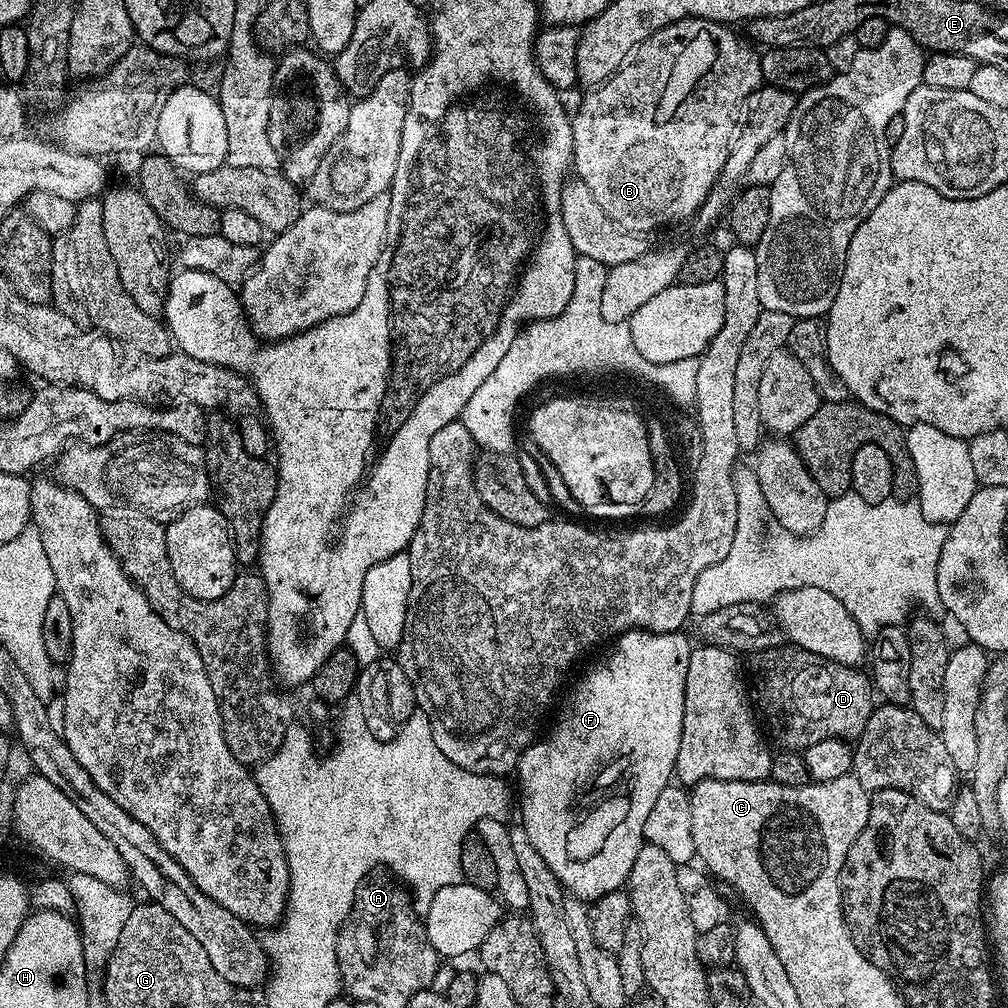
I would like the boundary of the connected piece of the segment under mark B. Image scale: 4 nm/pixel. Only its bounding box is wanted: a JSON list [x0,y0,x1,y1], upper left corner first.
[572,20,764,234]

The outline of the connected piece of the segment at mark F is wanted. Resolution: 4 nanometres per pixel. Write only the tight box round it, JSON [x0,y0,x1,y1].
[515,630,694,902]

